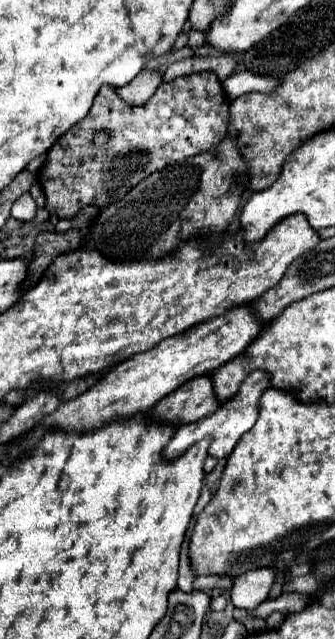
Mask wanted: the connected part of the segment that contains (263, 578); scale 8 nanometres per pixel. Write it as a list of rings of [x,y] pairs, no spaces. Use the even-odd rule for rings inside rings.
[[[271,568],[249,570],[247,574],[237,576],[231,588],[233,606],[241,606],[245,610],[253,610],[255,606],[259,606],[267,598],[273,578],[275,578],[275,572]]]

